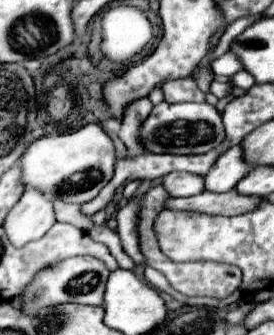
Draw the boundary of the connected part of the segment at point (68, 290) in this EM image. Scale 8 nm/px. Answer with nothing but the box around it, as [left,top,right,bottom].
[21,257,109,317]

